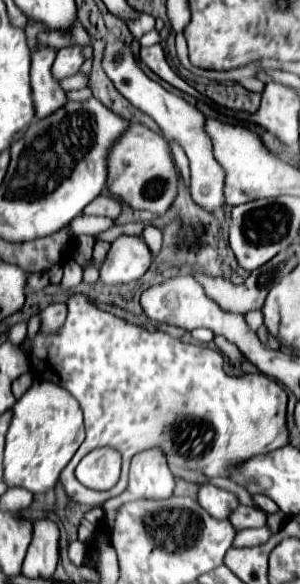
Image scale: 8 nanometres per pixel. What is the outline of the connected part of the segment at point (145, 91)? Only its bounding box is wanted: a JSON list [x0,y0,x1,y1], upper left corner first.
[102,39,226,213]

